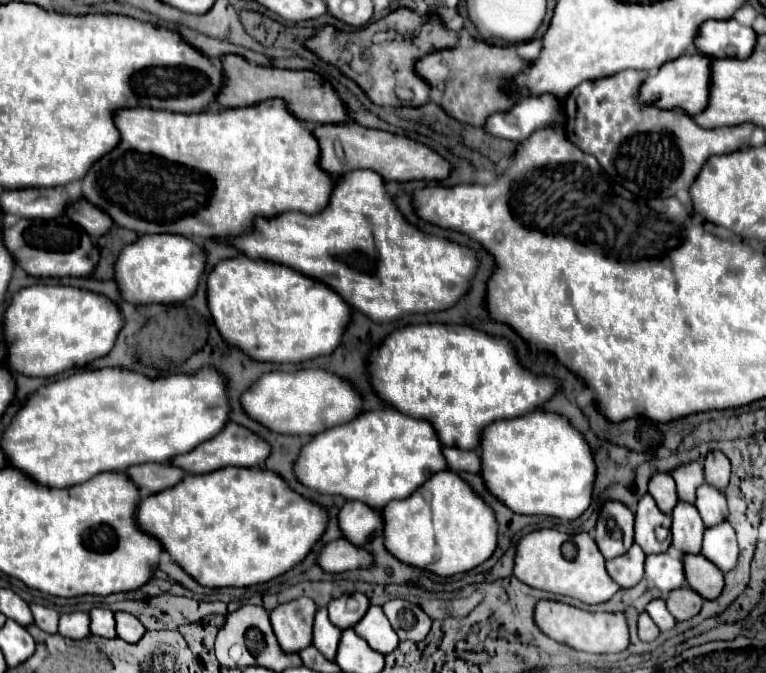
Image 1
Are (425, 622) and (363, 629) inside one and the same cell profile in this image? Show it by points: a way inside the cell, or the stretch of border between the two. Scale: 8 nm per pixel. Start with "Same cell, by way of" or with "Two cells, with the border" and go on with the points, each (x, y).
Two cells, with the border (382, 607), (383, 613), (386, 615), (386, 618), (388, 618), (388, 620), (390, 621), (392, 628), (394, 628), (396, 634), (398, 634), (402, 642)

